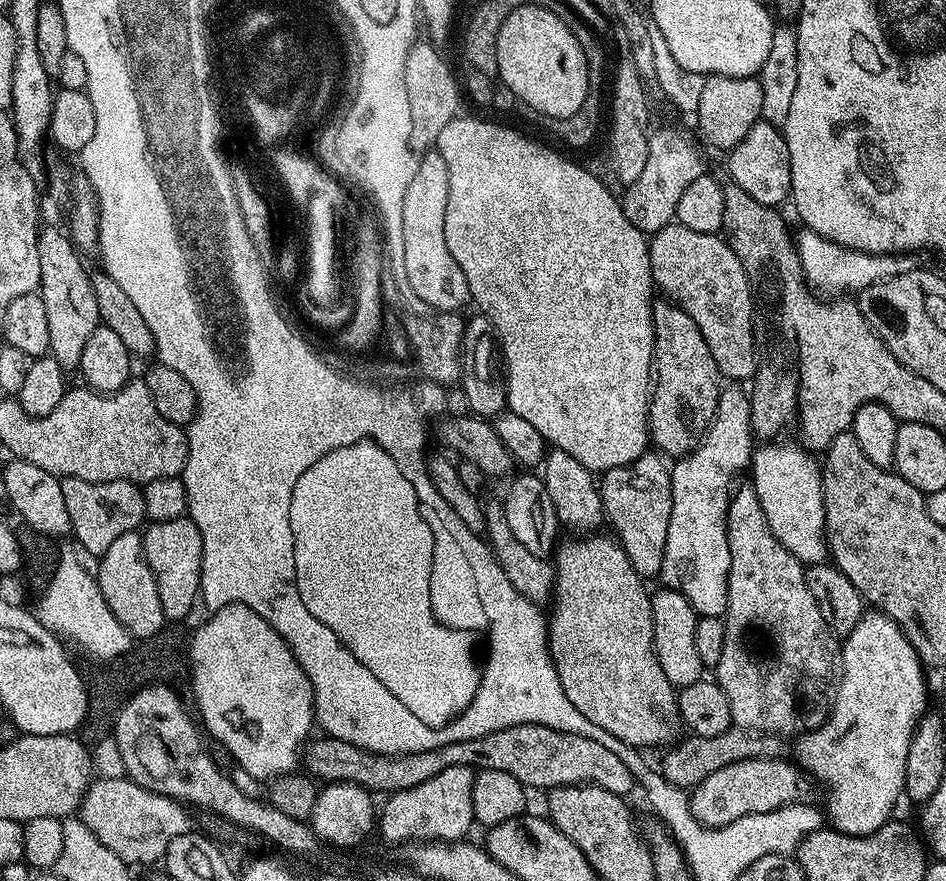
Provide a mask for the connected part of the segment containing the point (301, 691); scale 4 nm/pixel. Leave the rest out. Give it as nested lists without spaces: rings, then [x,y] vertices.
[[[231,603],[231,604],[221,604],[219,607],[215,609],[216,612],[213,614],[212,617],[209,618],[208,621],[205,622],[204,625],[201,626],[200,629],[197,630],[196,633],[192,636],[192,645],[188,648],[188,656],[190,659],[192,659],[192,692],[194,695],[196,695],[196,704],[198,707],[200,707],[200,716],[199,719],[202,721],[204,719],[203,727],[206,729],[208,727],[208,732],[210,735],[213,736],[214,739],[217,740],[218,743],[221,744],[222,747],[225,748],[226,751],[229,752],[230,755],[233,756],[234,759],[237,760],[238,763],[240,763],[240,768],[242,771],[245,772],[248,776],[253,776],[256,780],[261,780],[261,782],[267,782],[270,780],[273,780],[276,776],[281,776],[282,774],[286,772],[295,772],[297,771],[298,765],[301,763],[302,756],[301,752],[302,749],[306,743],[306,741],[313,735],[314,732],[314,721],[317,719],[318,716],[318,709],[314,706],[314,690],[312,689],[312,677],[308,676],[306,674],[306,670],[302,665],[298,662],[298,658],[296,657],[296,653],[293,652],[292,648],[288,643],[285,642],[285,640],[282,638],[282,634],[278,634],[278,630],[274,630],[274,626],[270,626],[270,622],[266,622],[266,618],[262,618],[262,614],[258,614],[254,610],[250,610],[250,606],[248,604],[238,604],[238,603]]]

